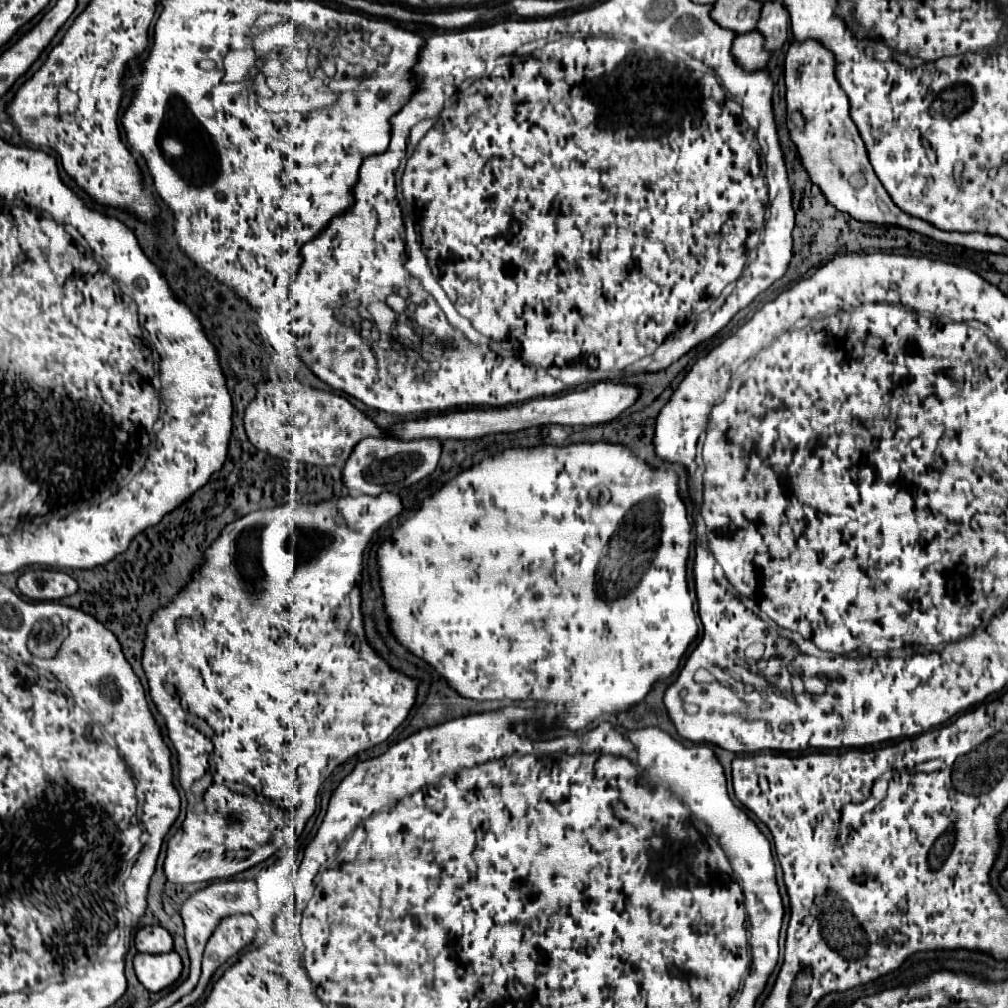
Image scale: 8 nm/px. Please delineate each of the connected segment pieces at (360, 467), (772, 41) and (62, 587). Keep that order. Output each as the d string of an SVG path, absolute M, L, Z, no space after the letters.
M367 437L351 451L349 459L343 467L343 485L351 493L367 493L381 495L385 491L395 493L405 489L423 477L431 475L437 467L441 455L441 443L437 439L415 439L415 441L399 441L385 437Z
M777 1L763 3L757 31L761 31L761 35L765 37L767 51L777 51L785 43L787 31L789 31L787 23L789 23L789 17L781 3L777 3Z
M29 569L17 581L19 591L35 601L59 601L77 591L77 581L63 571Z

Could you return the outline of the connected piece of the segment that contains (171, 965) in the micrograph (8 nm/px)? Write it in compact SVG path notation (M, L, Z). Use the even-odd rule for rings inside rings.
M175 951L159 953L159 955L139 953L133 959L133 967L141 985L151 993L173 985L179 979L183 969L181 959Z

